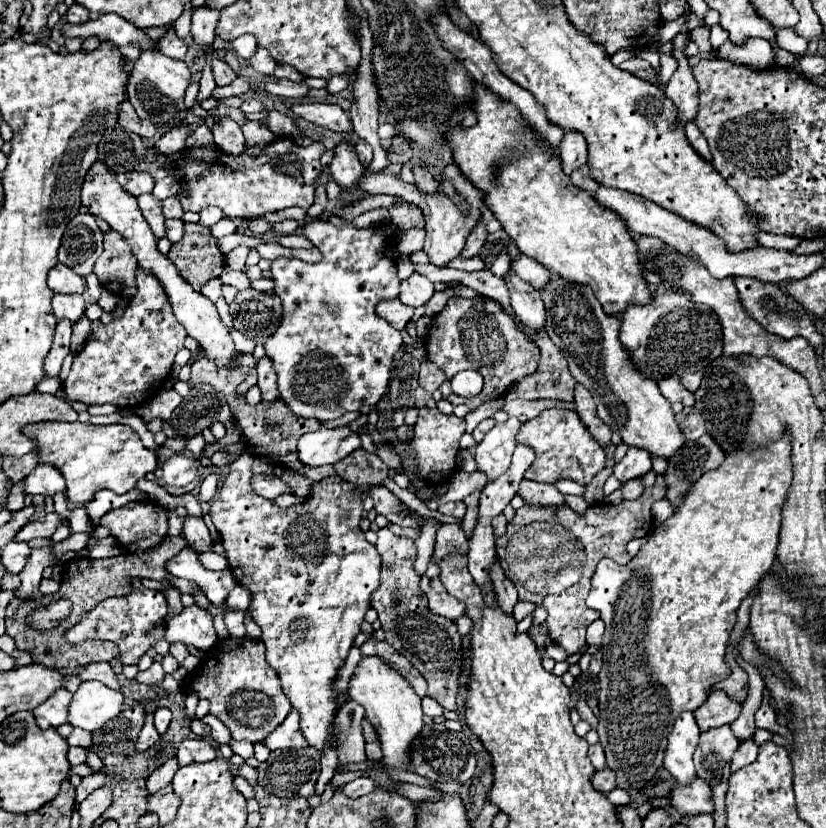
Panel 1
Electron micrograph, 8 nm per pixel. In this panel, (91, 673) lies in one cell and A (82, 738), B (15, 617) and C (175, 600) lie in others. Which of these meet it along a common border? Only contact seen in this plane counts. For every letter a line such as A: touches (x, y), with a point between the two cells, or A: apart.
A: apart
B: touches (97, 662)
C: apart

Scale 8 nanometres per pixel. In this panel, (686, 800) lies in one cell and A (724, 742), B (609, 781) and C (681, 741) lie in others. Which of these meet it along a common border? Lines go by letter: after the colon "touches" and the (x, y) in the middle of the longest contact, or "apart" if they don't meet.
A: touches (702, 779)
B: apart
C: touches (685, 784)

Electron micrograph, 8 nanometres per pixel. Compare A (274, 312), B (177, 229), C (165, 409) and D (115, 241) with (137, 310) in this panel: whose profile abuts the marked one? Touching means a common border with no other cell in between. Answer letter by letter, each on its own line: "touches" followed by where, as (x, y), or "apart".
A: apart
B: apart
C: touches (149, 400)
D: touches (136, 285)

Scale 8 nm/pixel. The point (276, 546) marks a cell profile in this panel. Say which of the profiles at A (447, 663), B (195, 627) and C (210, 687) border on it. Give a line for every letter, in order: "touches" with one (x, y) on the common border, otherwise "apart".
A: touches (380, 574)
B: apart
C: touches (277, 674)

